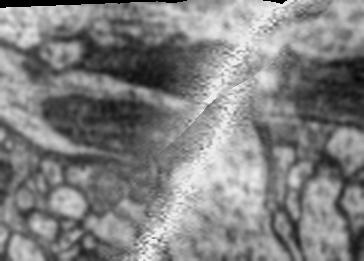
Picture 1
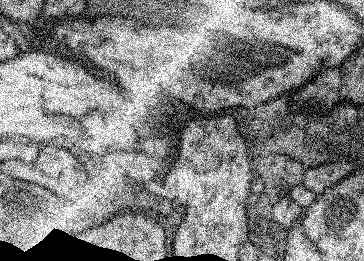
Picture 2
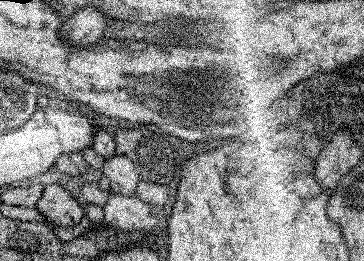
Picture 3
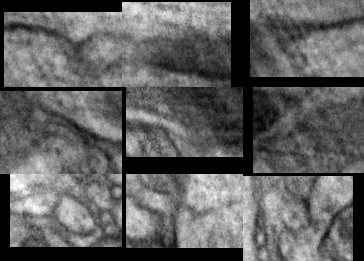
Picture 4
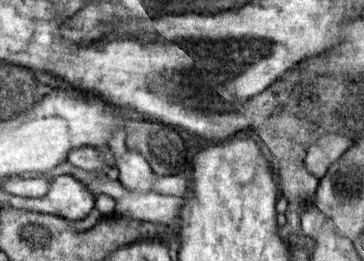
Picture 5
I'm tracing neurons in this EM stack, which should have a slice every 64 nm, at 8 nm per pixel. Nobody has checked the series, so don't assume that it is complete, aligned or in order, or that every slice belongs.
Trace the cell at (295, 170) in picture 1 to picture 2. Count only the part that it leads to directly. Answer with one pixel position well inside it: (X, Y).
(303, 198)

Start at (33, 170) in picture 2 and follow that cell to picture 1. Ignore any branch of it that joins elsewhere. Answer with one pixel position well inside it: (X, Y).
(23, 252)

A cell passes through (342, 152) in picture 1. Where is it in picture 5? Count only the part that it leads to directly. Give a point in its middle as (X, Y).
(330, 149)

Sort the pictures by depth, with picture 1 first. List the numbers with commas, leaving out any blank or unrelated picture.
1, 4, 3, 5, 2

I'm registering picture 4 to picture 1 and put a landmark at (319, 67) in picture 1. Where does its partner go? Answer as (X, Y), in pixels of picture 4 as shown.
(334, 98)

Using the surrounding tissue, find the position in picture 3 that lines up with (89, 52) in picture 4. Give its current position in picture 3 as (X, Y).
(84, 19)

